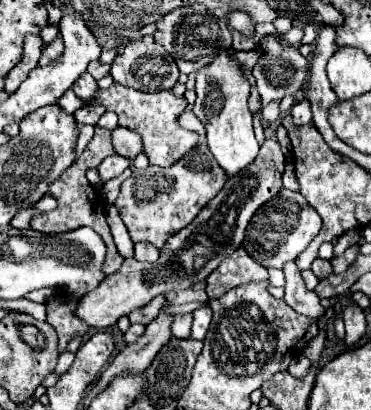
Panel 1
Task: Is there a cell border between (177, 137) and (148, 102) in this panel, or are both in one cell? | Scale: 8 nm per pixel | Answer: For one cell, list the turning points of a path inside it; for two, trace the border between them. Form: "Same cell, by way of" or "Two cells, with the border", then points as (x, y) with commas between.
Same cell, by way of (159, 125)

